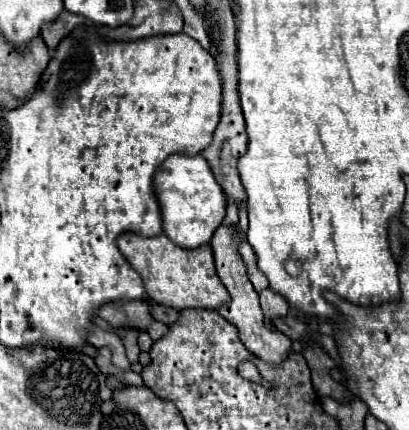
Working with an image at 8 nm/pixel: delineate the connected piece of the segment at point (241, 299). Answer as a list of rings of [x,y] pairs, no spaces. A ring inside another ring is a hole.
[[[235,226],[217,228],[217,232],[215,232],[213,240],[211,240],[211,248],[213,248],[213,256],[215,256],[217,276],[221,278],[223,286],[231,294],[231,300],[227,304],[223,304],[217,312],[223,318],[227,318],[231,324],[237,326],[239,338],[247,346],[249,352],[259,356],[263,362],[283,362],[283,358],[291,350],[291,340],[283,332],[267,330],[267,326],[265,326],[265,318],[263,318],[263,312],[261,312],[261,306],[259,306],[259,294],[253,290],[253,284],[247,278],[247,268],[245,268],[239,252],[237,252]]]

